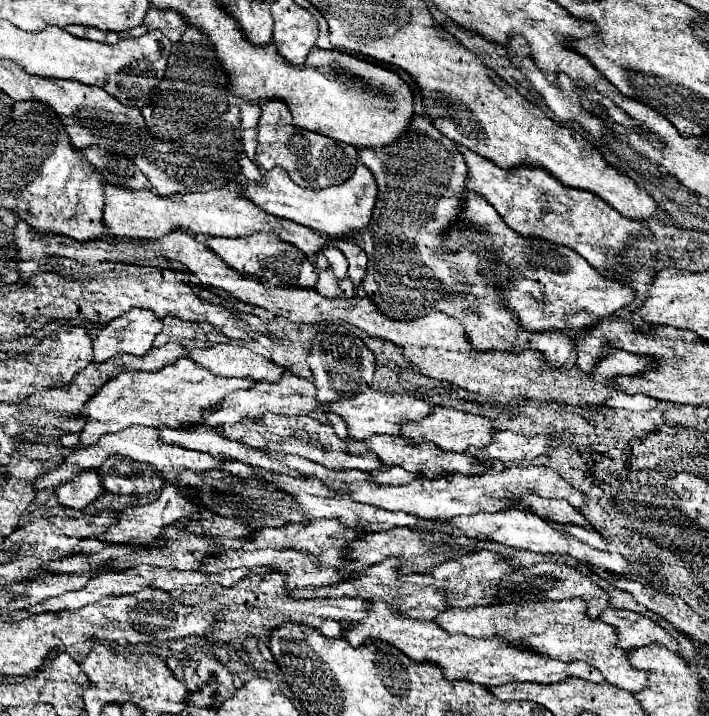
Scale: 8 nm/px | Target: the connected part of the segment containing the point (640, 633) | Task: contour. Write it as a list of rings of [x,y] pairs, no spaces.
[[[607,607],[607,611],[603,611],[603,615],[599,619],[603,623],[615,627],[615,631],[619,631],[619,647],[623,647],[623,649],[659,643],[673,653],[677,651],[677,641],[667,631],[663,631],[655,621],[651,621],[639,613]]]

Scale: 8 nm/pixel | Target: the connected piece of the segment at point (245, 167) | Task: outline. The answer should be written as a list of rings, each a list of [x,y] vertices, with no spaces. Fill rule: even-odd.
[[[241,155],[241,159],[237,161],[239,163],[239,169],[241,169],[241,173],[247,177],[247,179],[255,179],[255,181],[259,181],[261,177],[263,177],[263,173],[261,173],[261,169],[257,169],[257,165],[253,165],[245,155]]]

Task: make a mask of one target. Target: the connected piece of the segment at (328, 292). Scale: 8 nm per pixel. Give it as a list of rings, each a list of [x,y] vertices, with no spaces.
[[[327,269],[327,271],[319,273],[319,281],[315,285],[315,291],[319,291],[319,295],[323,295],[323,297],[353,297],[353,283],[349,279],[339,283],[335,279],[333,271]]]

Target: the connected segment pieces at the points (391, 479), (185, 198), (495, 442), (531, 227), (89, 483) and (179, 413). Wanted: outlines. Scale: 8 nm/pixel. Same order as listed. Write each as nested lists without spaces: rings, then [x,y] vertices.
[[[389,467],[389,469],[371,471],[371,477],[373,477],[373,481],[377,481],[381,485],[405,485],[405,483],[411,483],[413,479],[417,479],[419,475],[407,473],[401,467]]]
[[[105,183],[105,215],[103,223],[109,235],[115,237],[133,237],[133,239],[161,239],[169,231],[183,229],[195,235],[211,235],[211,237],[247,237],[259,231],[273,231],[285,243],[301,249],[309,259],[317,255],[321,249],[333,243],[331,237],[323,237],[309,227],[299,223],[291,223],[287,219],[275,219],[247,201],[239,185],[231,183],[221,189],[209,193],[189,193],[189,195],[169,195],[161,197],[147,191],[131,191],[111,183]]]
[[[495,431],[491,437],[491,443],[475,453],[475,457],[487,457],[487,459],[499,459],[503,463],[531,463],[535,457],[539,457],[547,449],[549,439],[547,437],[523,437],[519,433],[511,431]]]
[[[457,145],[457,149],[465,157],[469,169],[465,183],[467,191],[485,197],[497,209],[503,221],[517,233],[565,245],[577,251],[603,275],[609,275],[615,265],[621,265],[621,251],[627,247],[627,239],[631,235],[647,235],[647,227],[641,221],[633,221],[619,215],[619,211],[615,211],[607,201],[603,201],[595,193],[573,189],[559,183],[543,167],[519,165],[505,171],[489,159],[475,155],[471,149],[463,145]]]
[[[85,471],[83,475],[77,475],[71,483],[57,487],[59,503],[65,507],[73,507],[73,509],[85,509],[103,493],[105,493],[103,483],[97,471]]]
[[[181,357],[175,363],[155,371],[123,371],[115,379],[107,381],[83,407],[81,417],[85,419],[85,427],[79,433],[79,445],[91,445],[105,433],[117,433],[131,425],[147,425],[147,427],[171,427],[197,423],[201,419],[201,411],[209,405],[219,405],[227,393],[249,389],[255,383],[251,379],[223,379],[211,375],[207,369],[197,365],[195,361]]]

